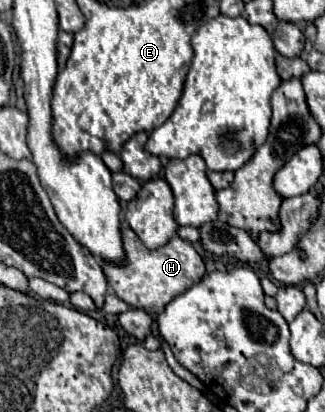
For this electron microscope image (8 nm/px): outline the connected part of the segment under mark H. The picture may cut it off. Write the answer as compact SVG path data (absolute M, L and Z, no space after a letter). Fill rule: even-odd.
M121 228L123 236L123 250L125 250L125 264L111 264L103 262L103 272L107 284L113 288L115 296L123 302L131 304L133 308L141 308L151 316L157 316L175 296L183 294L191 284L197 284L205 274L205 264L191 242L173 236L165 246L157 250L147 250L139 236L129 228Z

